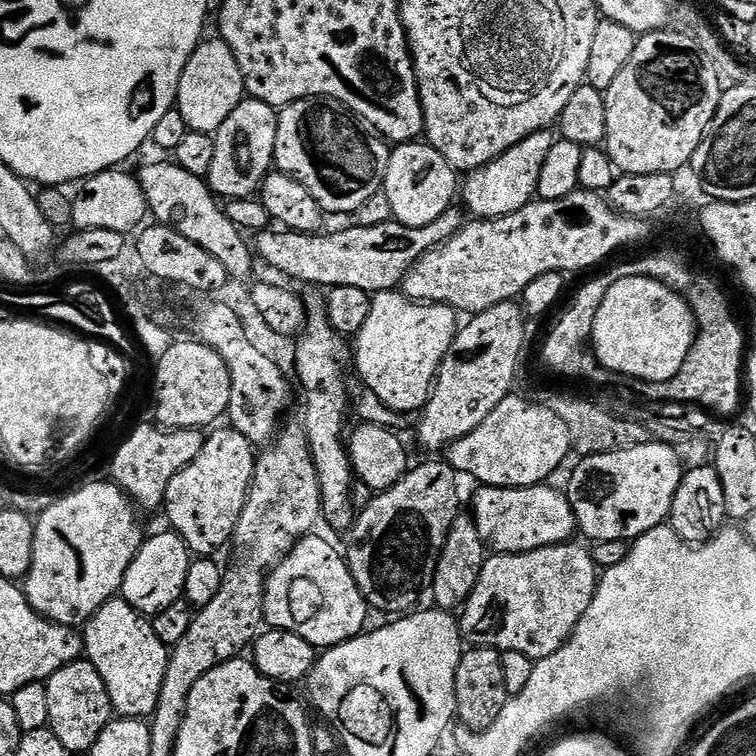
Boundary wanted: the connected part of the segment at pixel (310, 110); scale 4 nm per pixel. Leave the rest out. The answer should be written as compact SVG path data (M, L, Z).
M313 98L288 104L278 113L275 171L302 182L325 213L358 210L366 198L383 189L389 145L375 128L353 116L345 104Z

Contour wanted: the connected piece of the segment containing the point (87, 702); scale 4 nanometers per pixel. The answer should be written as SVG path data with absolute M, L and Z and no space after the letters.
M81 658L62 666L62 670L58 670L46 683L46 699L50 702L48 727L56 735L58 742L66 746L68 753L91 753L102 730L114 716L110 694L106 694L106 682L102 682L102 674L94 670L89 660Z

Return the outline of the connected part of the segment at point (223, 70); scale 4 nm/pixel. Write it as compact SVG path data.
M205 39L194 54L190 54L190 62L186 62L186 70L182 70L182 78L178 82L175 107L180 110L187 127L193 132L215 134L245 99L242 70L238 70L234 50L230 50L222 39Z

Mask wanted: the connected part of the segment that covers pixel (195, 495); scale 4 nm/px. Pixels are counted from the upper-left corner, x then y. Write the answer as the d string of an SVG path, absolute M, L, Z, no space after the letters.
M231 426L219 428L205 439L198 458L170 478L162 505L162 512L172 523L171 531L183 538L189 553L196 558L215 557L215 552L231 545L256 469L254 445Z

